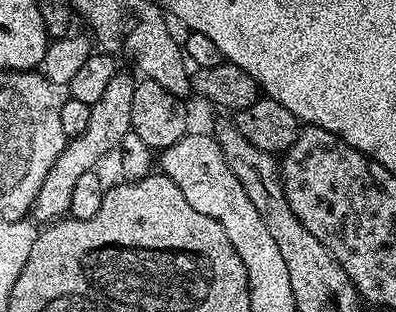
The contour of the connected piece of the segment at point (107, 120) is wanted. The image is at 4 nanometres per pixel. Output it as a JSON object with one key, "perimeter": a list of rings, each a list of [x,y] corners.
{"perimeter":[[[114,73],[112,80],[108,80],[108,88],[104,88],[104,96],[100,96],[100,100],[96,100],[96,104],[90,107],[86,131],[80,136],[69,139],[60,152],[60,156],[56,156],[56,164],[48,168],[48,176],[44,176],[44,184],[40,184],[40,192],[36,196],[32,211],[33,217],[39,223],[49,224],[61,219],[69,211],[72,204],[72,191],[76,188],[80,176],[84,176],[84,172],[93,170],[100,156],[111,152],[126,136],[132,133],[130,128],[132,92],[136,85],[136,78],[133,73],[130,74]]]}

